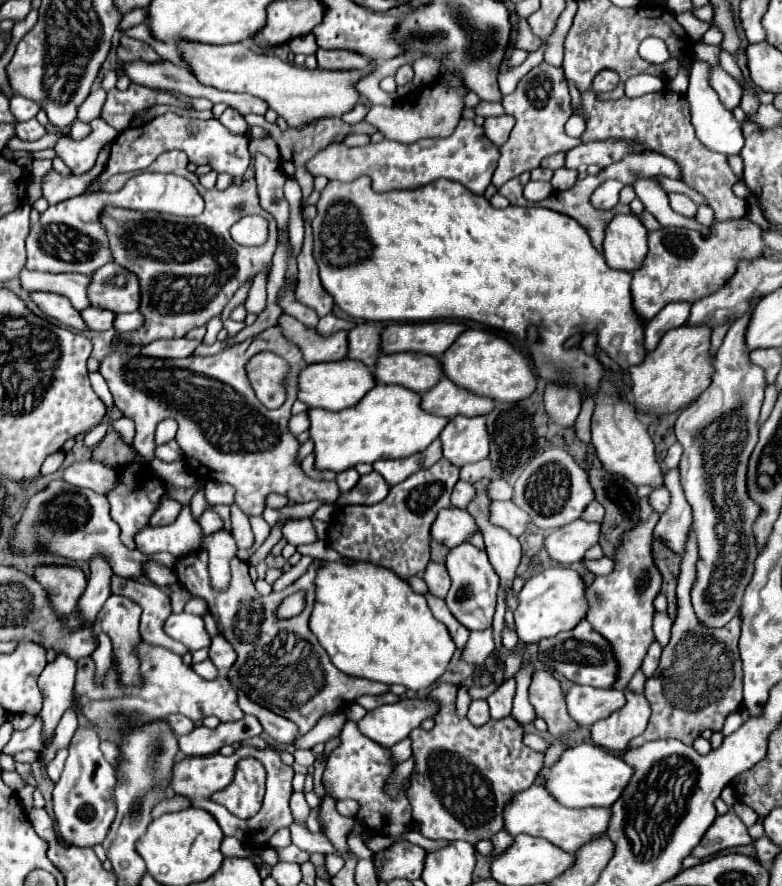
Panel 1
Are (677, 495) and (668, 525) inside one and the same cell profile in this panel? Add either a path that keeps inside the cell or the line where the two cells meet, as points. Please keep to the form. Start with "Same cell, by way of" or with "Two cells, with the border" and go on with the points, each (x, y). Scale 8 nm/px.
Same cell, by way of (676, 511)

